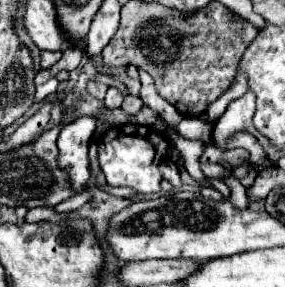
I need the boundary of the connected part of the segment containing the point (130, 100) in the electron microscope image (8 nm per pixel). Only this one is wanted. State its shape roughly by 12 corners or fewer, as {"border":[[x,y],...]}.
{"border":[[133,95],[125,97],[125,113],[135,117],[143,101]]}

